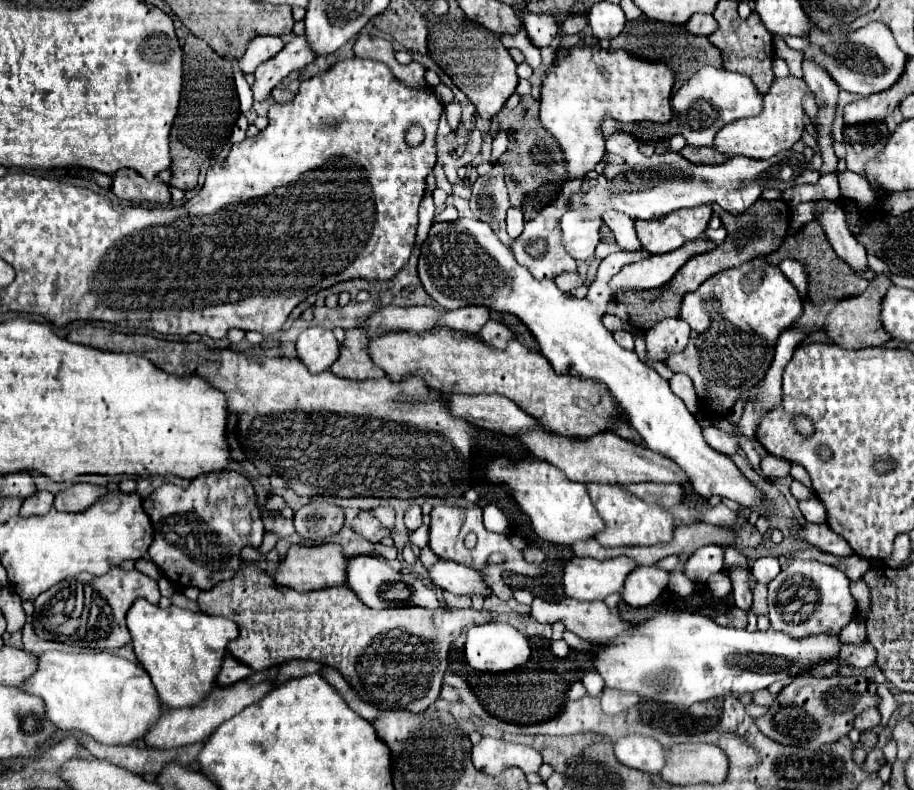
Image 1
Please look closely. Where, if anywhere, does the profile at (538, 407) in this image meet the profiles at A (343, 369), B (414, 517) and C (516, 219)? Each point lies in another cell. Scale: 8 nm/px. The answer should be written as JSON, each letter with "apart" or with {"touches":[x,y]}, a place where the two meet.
{"A":{"touches":[371,359]},"B":"apart","C":"apart"}

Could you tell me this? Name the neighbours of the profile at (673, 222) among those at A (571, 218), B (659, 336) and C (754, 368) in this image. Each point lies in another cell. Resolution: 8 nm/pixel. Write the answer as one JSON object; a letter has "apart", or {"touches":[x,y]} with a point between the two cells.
{"A":"apart","B":"apart","C":"apart"}

